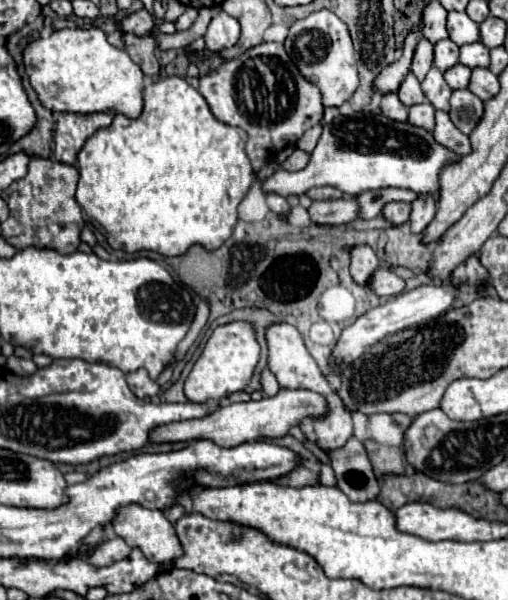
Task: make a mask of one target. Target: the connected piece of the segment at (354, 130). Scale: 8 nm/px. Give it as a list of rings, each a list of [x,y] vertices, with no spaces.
[[[356,113],[354,117],[338,117],[330,125],[324,125],[318,145],[310,153],[310,163],[304,169],[288,173],[286,169],[278,167],[272,177],[266,177],[260,185],[264,193],[276,193],[282,197],[300,197],[316,185],[332,185],[352,197],[380,187],[410,189],[414,193],[434,193],[440,187],[440,169],[456,159],[458,157],[436,143],[432,139],[432,133],[426,129],[410,125],[408,121],[398,123],[384,115]]]

